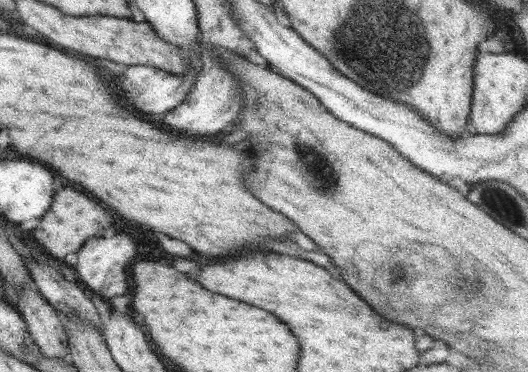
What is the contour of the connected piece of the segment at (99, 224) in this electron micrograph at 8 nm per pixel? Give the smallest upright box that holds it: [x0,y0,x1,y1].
[29,186,113,259]

